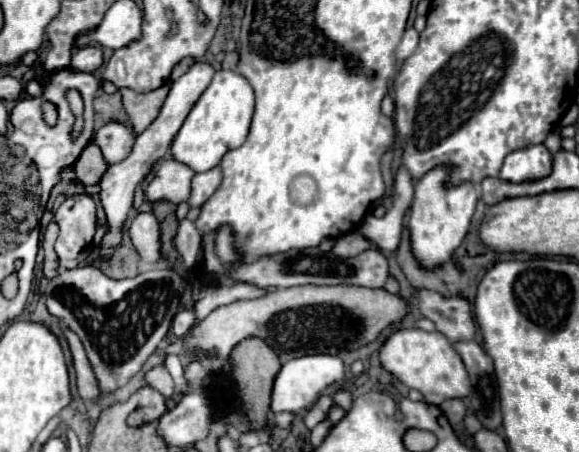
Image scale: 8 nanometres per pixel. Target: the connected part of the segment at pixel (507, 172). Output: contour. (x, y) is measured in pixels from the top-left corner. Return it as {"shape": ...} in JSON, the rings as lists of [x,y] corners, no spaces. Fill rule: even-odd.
{"shape":[[[530,145],[518,151],[512,151],[502,165],[500,177],[512,183],[534,181],[550,175],[552,155],[544,145]]]}

